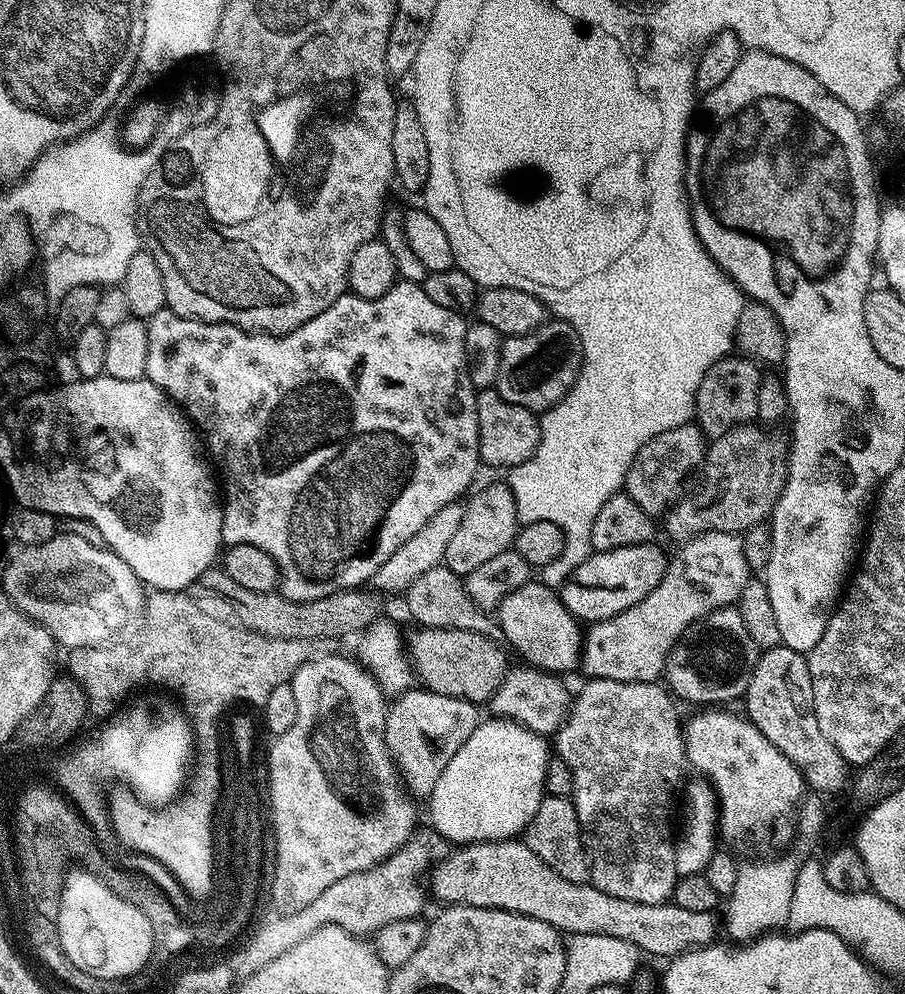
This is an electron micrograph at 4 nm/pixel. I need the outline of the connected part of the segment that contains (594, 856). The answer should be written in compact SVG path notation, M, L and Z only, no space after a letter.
M592 678L587 683L577 696L575 693L568 716L555 733L554 752L570 766L570 774L574 774L570 799L578 814L580 839L588 852L590 882L598 890L614 894L614 898L626 898L626 902L667 904L678 879L674 866L672 799L675 796L677 799L684 768L686 772L684 730L682 716L676 713L677 701L660 682L647 684Z

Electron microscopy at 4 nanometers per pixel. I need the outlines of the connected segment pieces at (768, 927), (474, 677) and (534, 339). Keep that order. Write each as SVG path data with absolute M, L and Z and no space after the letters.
M793 850L785 851L775 858L768 858L765 864L741 863L738 879L731 896L727 897L728 909L722 912L722 932L729 941L747 942L759 936L775 933L788 923L790 914L790 897L794 894L794 878L798 878L798 870L802 856Z
M416 626L413 629L406 636L406 651L412 661L413 673L423 687L429 692L446 694L450 698L469 700L477 706L487 705L491 701L498 686L502 686L502 678L506 678L510 667L509 653L503 647L500 649L493 637L457 628Z
M549 319L542 326L530 330L530 334L509 336L502 346L502 366L498 366L495 390L514 402L514 406L526 406L540 414L553 408L573 386L584 364L582 342L574 330L564 320Z

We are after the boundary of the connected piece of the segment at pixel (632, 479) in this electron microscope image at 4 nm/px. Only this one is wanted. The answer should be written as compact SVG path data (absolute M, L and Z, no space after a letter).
M689 422L682 426L674 426L674 430L666 430L642 450L630 462L630 470L624 479L623 491L627 492L642 510L653 518L663 517L668 509L684 499L697 487L698 481L704 470L704 458L706 455L706 437L700 425Z

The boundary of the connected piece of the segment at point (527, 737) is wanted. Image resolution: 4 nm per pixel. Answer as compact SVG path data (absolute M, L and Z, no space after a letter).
M484 718L450 758L442 778L434 782L434 790L427 797L431 827L452 846L481 844L487 840L511 840L519 837L538 814L538 806L545 798L546 766L550 759L550 744L526 726L499 718Z

